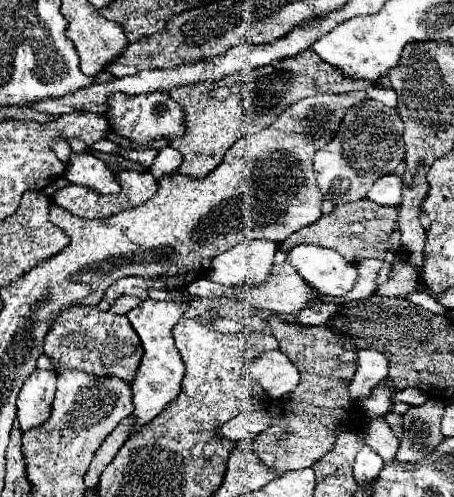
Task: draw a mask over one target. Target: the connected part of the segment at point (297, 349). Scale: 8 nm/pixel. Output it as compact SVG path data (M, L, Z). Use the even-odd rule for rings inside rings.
M281 315L270 316L268 324L273 337L279 341L279 349L297 367L301 381L289 397L285 395L287 401L281 401L281 423L263 431L253 441L251 449L267 467L271 467L269 457L275 455L273 469L285 473L289 469L311 467L319 457L331 451L339 433L361 431L363 415L349 395L349 383L357 371L357 347L349 339L339 339L327 325L301 325L297 321L287 321Z

